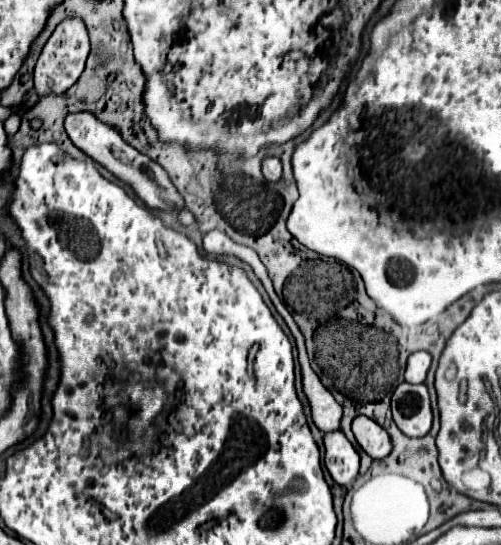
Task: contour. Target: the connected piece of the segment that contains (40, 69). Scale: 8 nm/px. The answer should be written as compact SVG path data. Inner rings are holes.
M69 18L59 24L59 28L51 34L47 44L41 50L41 56L35 64L33 70L33 82L35 82L35 92L39 98L49 96L49 94L63 94L69 90L81 76L85 68L85 60L89 54L89 36L87 28L81 24L77 18Z

